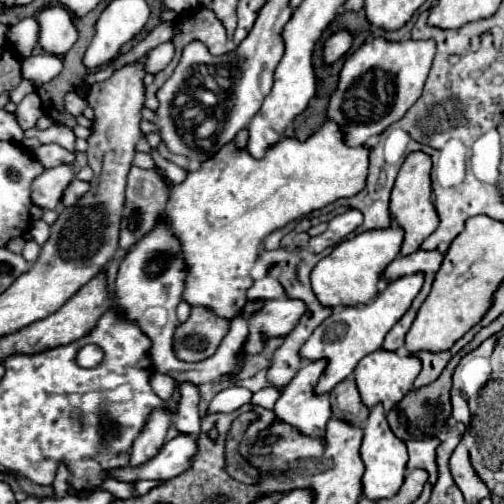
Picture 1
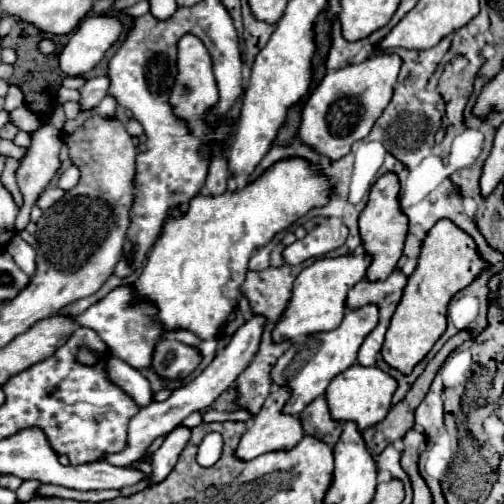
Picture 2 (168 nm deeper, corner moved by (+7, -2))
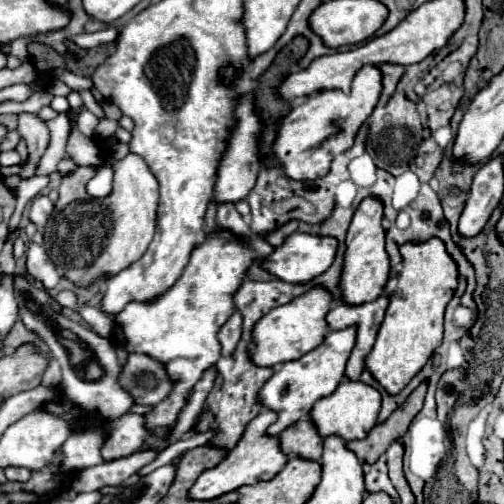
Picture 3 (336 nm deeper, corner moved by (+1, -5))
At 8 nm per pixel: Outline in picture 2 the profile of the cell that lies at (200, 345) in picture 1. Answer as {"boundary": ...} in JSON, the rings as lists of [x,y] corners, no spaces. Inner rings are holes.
{"boundary":[[[166,338],[156,346],[152,370],[170,380],[188,378],[202,362],[202,352],[196,346],[182,344],[174,338]]]}

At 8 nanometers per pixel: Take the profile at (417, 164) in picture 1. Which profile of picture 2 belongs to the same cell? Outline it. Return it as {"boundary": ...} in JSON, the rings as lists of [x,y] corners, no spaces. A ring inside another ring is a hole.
{"boundary":[[[388,172],[376,180],[370,190],[370,200],[360,214],[360,234],[366,250],[372,254],[372,264],[368,268],[368,280],[384,280],[390,272],[396,270],[396,264],[402,256],[406,234],[408,234],[408,216],[400,208],[400,178],[394,172]]]}

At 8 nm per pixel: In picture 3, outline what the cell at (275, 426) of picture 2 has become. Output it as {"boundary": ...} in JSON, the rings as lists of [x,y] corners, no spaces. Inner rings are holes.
{"boundary":[[[260,411],[246,427],[244,435],[240,437],[240,441],[236,443],[236,447],[214,467],[204,471],[196,483],[190,487],[188,491],[188,499],[192,501],[210,501],[216,499],[224,493],[236,491],[242,485],[254,485],[260,481],[270,481],[284,465],[286,465],[286,455],[282,455],[282,451],[278,451],[278,443],[274,443],[276,437],[266,437],[266,429],[274,423],[276,415],[274,411]]]}

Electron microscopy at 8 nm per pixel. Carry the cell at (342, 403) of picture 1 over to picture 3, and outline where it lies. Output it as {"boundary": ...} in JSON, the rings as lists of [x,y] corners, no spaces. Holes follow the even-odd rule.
{"boundary":[[[302,419],[278,435],[280,451],[284,455],[318,461],[322,455],[322,437],[312,427],[310,419]]]}

